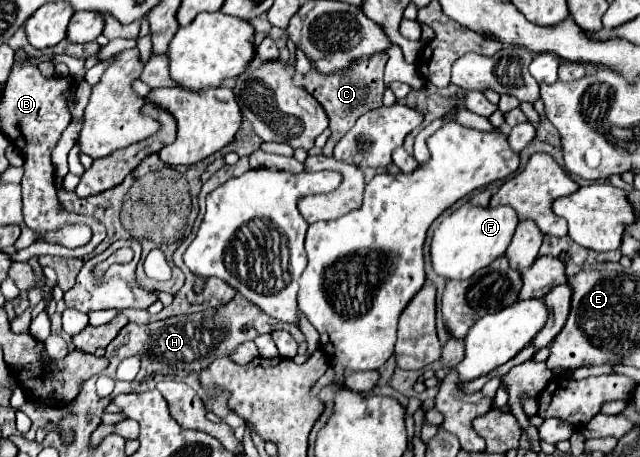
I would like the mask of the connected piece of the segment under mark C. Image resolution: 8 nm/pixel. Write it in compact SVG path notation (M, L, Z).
M376 53L368 57L360 57L352 61L344 71L334 71L332 75L320 75L316 67L312 67L304 77L302 77L302 87L312 93L312 97L326 109L326 115L330 119L330 139L324 145L322 153L326 157L332 155L334 145L354 127L356 119L372 109L378 109L382 105L382 95L384 95L384 65L388 61L388 53Z

